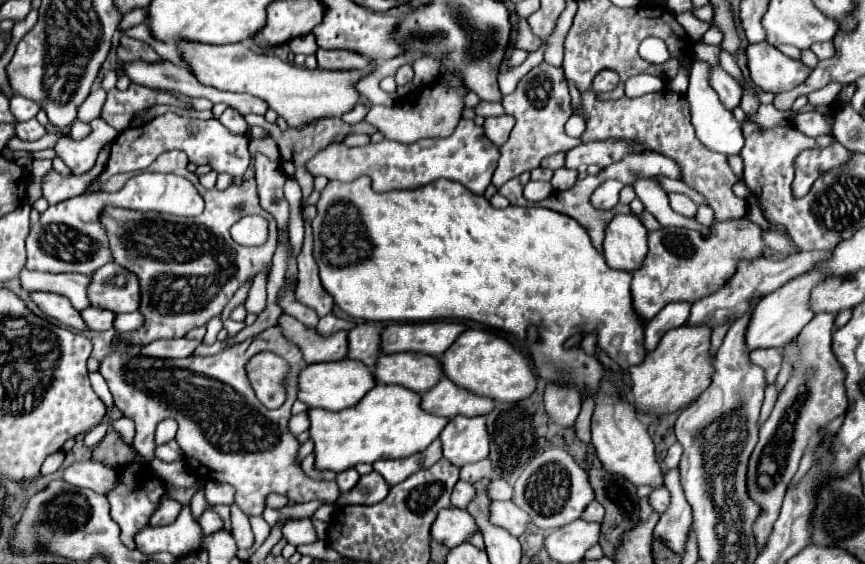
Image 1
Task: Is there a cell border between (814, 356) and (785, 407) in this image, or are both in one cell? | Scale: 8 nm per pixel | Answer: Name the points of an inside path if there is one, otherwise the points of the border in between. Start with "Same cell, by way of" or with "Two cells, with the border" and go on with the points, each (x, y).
Same cell, by way of (796, 382)

